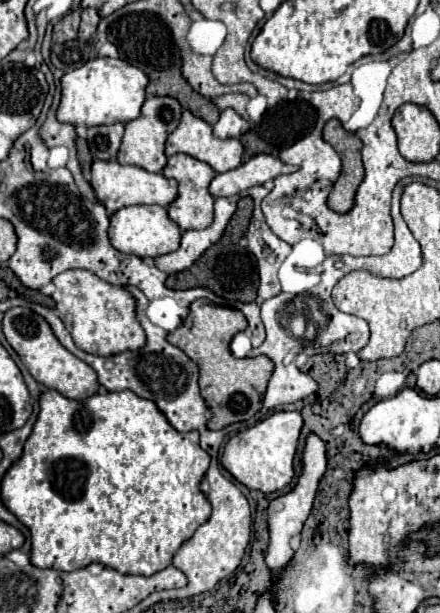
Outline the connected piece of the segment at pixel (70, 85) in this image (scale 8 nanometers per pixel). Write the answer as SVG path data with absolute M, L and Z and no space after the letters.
M97 57L87 61L83 67L73 69L61 79L61 103L57 109L57 119L61 123L85 127L129 123L141 115L141 105L147 97L147 85L149 77L127 61Z

